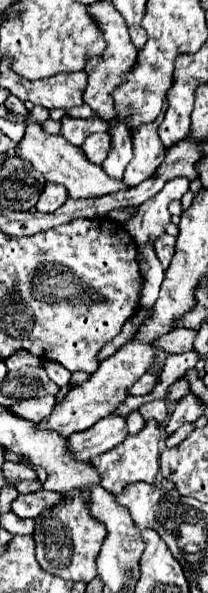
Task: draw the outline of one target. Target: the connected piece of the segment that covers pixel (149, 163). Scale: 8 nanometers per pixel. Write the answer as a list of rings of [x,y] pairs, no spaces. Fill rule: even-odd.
[[[163,113],[153,123],[143,123],[133,131],[133,159],[129,161],[123,173],[125,185],[129,187],[139,185],[147,177],[151,177],[155,169],[161,165],[165,157],[163,143],[159,141],[159,135],[157,135],[157,127],[161,119],[163,119]]]

